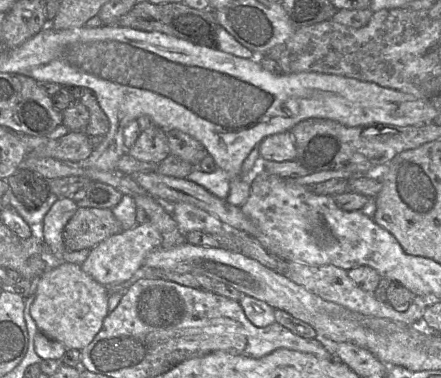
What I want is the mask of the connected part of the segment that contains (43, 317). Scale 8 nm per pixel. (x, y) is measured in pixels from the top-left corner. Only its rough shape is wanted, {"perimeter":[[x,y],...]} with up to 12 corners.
{"perimeter":[[64,262],[38,279],[37,328],[82,350],[108,315],[108,287]]}

